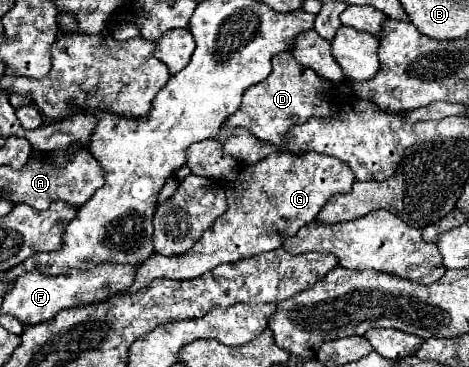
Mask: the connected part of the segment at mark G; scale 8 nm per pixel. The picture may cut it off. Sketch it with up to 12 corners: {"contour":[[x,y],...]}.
{"contour":[[285,151],[225,185],[227,211],[189,253],[151,255],[155,277],[195,279],[279,249],[349,193],[339,159]]}

